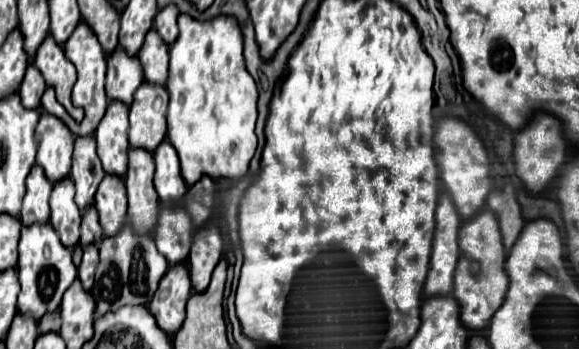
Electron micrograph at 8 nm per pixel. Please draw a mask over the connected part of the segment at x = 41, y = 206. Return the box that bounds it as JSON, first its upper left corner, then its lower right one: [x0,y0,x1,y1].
[21,165,53,223]

